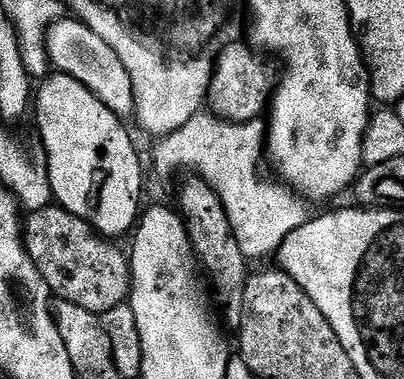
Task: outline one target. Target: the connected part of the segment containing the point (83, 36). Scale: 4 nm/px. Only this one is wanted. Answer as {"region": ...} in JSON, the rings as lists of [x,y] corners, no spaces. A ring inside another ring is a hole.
{"region":[[[63,18],[45,29],[44,36],[46,48],[50,51],[50,60],[58,67],[55,69],[61,75],[76,78],[78,82],[88,86],[88,90],[92,90],[92,94],[96,94],[96,98],[100,98],[100,102],[104,102],[120,118],[135,115],[132,81],[128,71],[120,62],[115,50],[112,50],[95,31],[90,30],[78,19]]]}

